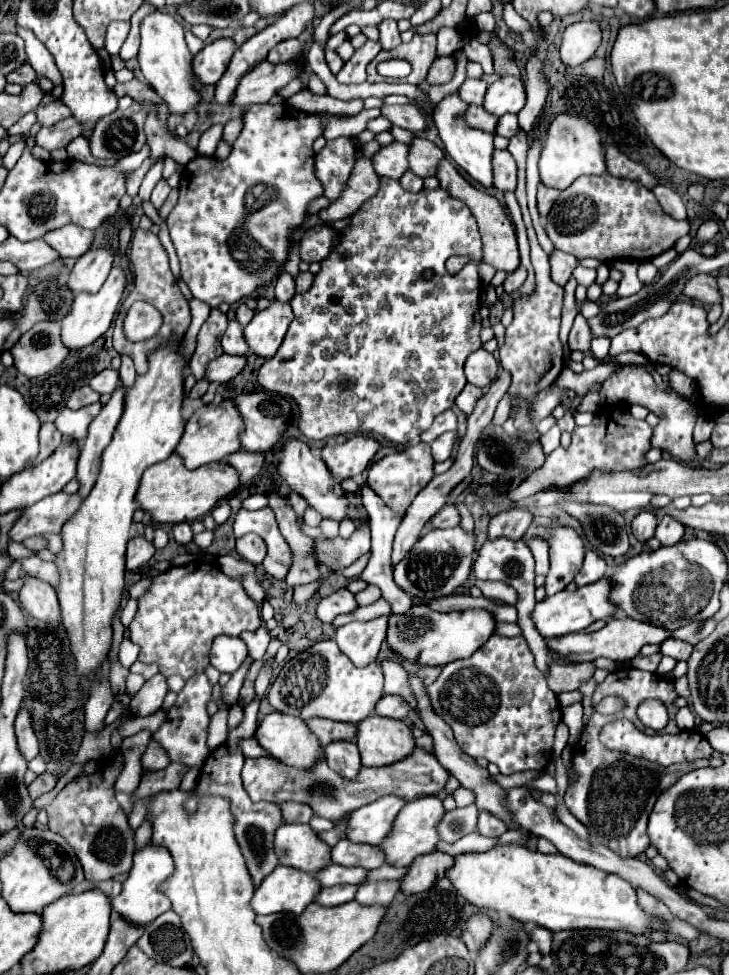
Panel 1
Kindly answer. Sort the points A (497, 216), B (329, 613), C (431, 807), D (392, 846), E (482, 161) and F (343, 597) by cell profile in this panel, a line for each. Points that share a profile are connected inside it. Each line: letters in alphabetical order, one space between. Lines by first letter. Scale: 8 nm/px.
A
B F
C D
E

